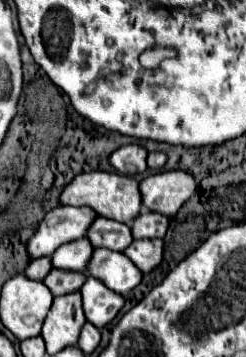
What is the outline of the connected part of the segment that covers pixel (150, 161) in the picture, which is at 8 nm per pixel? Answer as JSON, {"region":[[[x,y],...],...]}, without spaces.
{"region":[[[151,152],[151,154],[147,156],[147,166],[149,166],[151,170],[163,168],[165,162],[167,162],[167,154],[165,154],[165,152]]]}

